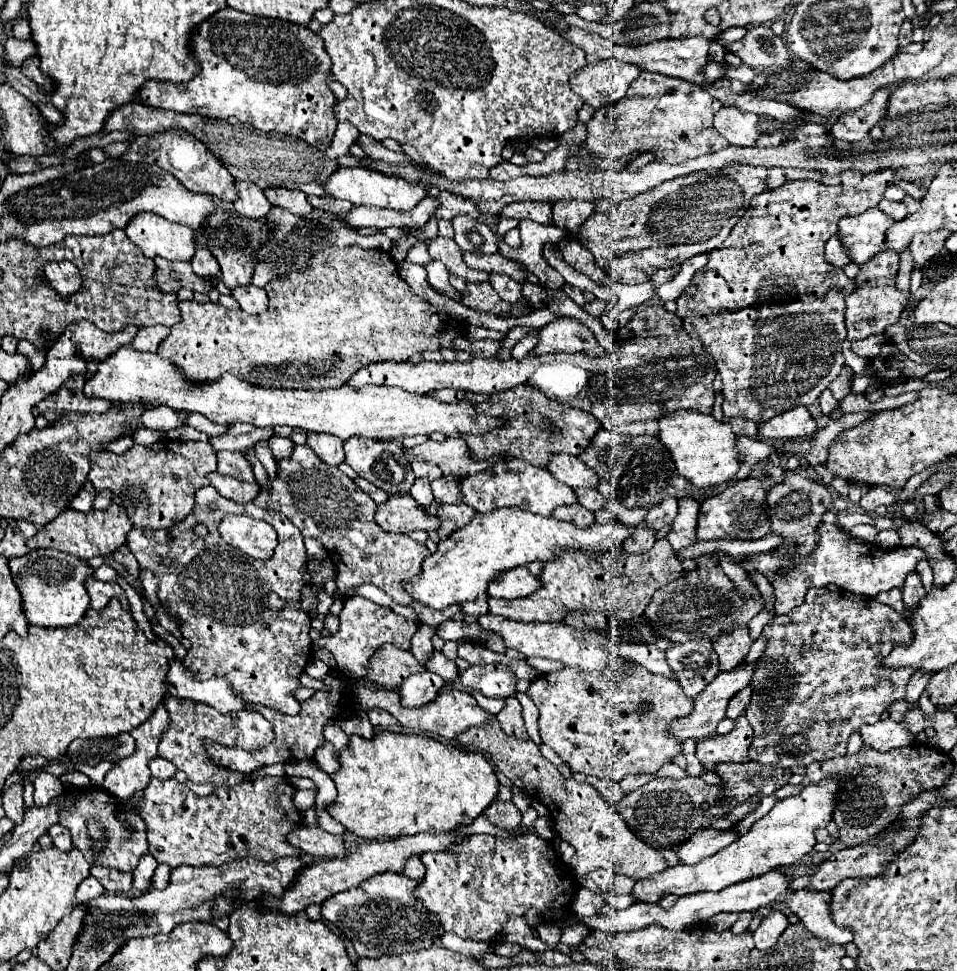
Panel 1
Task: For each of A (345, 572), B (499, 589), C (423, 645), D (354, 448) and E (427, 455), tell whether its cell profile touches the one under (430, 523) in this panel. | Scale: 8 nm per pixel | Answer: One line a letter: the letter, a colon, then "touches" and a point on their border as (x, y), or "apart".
A: touches (383, 528)
B: apart
C: apart
D: touches (399, 494)
E: apart

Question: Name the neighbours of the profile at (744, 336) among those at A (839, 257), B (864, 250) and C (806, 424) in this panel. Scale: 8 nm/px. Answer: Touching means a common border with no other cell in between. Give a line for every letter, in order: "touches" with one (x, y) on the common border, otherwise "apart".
A: touches (824, 255)
B: touches (853, 216)
C: touches (784, 411)

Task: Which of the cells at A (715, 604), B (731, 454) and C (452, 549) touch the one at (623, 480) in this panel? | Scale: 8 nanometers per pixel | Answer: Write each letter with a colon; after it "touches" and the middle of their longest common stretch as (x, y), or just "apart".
A: apart
B: touches (674, 463)
C: touches (623, 522)

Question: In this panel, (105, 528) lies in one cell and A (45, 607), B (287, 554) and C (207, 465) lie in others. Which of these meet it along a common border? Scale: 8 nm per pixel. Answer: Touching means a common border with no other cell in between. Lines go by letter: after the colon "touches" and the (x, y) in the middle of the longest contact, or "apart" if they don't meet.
A: touches (60, 550)
B: touches (127, 534)
C: touches (126, 511)

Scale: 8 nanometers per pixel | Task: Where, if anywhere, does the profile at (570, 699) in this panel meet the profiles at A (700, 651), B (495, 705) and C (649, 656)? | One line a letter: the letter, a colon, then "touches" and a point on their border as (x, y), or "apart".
A: touches (683, 690)
B: apart
C: touches (654, 673)

